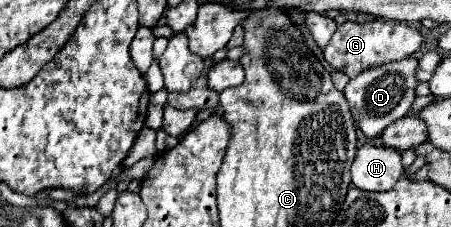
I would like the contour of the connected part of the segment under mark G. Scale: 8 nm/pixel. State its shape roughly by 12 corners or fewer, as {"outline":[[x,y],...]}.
{"outline":[[405,23],[337,27],[323,55],[355,79],[411,57],[423,35]]}

